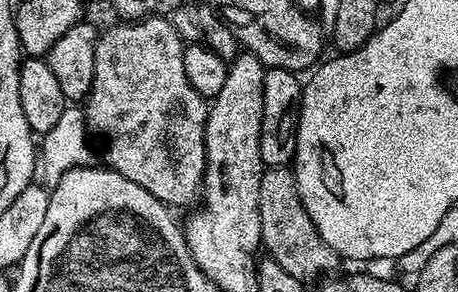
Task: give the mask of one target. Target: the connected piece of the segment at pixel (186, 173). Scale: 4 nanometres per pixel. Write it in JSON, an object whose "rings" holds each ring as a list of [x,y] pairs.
{"rings":[[[153,16],[151,18],[142,18],[139,22],[130,22],[127,20],[121,21],[120,26],[112,26],[108,31],[101,33],[96,40],[96,55],[94,56],[94,80],[92,81],[92,90],[88,93],[86,101],[83,103],[82,109],[84,111],[84,118],[87,122],[88,133],[94,139],[95,145],[98,147],[100,145],[100,150],[104,153],[103,161],[106,163],[107,169],[116,170],[122,176],[126,176],[126,180],[134,180],[134,184],[138,184],[142,188],[146,188],[146,192],[150,192],[150,196],[154,196],[159,202],[167,204],[169,207],[177,208],[176,206],[188,206],[191,207],[192,201],[199,199],[201,197],[202,191],[204,189],[204,129],[206,128],[206,122],[208,120],[208,107],[210,105],[209,99],[204,98],[194,89],[191,84],[186,80],[186,68],[182,68],[182,56],[184,55],[185,43],[181,42],[178,32],[174,32],[171,21],[164,16]]]}

